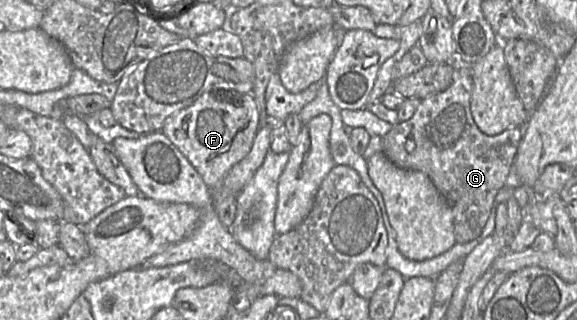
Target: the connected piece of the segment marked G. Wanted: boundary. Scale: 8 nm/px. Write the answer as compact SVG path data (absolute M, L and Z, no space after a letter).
M471 66L455 68L451 85L442 92L421 100L413 116L399 122L382 137L383 153L396 166L425 173L453 210L456 243L465 244L481 235L494 206L498 191L506 185L506 179L514 162L522 132L519 127L506 129L495 136L480 131L472 117L470 102L473 90Z

